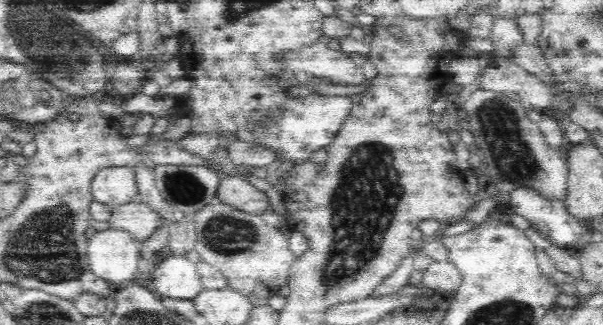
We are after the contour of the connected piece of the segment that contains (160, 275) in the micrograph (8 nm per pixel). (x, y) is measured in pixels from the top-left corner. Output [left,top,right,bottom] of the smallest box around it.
[150,255,202,300]

